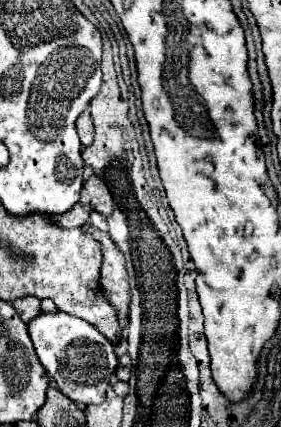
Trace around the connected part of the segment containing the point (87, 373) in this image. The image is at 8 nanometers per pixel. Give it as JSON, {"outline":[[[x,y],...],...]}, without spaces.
{"outline":[[[43,312],[27,326],[29,326],[29,336],[33,340],[37,358],[45,366],[49,378],[55,380],[57,388],[67,398],[71,398],[75,404],[81,404],[81,406],[103,402],[103,396],[115,378],[115,368],[119,366],[119,360],[113,352],[111,342],[89,322],[83,322],[81,318],[75,318],[63,312],[57,312],[57,314]]]}

